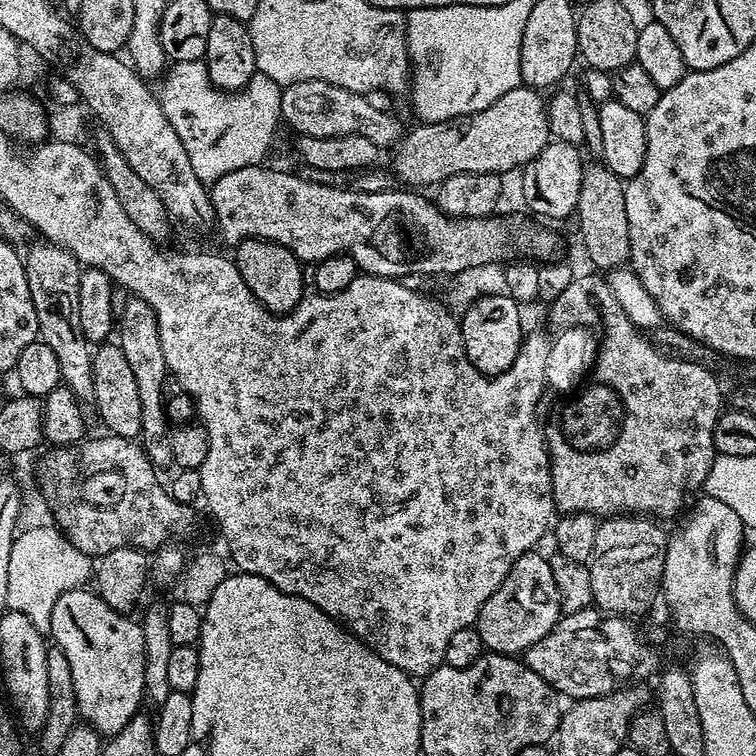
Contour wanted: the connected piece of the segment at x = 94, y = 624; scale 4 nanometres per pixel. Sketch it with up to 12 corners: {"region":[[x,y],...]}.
{"region":[[87,587],[54,602],[79,719],[116,736],[146,700],[143,630]]}

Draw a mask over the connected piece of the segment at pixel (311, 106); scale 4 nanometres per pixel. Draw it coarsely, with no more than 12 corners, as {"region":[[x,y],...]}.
{"region":[[328,81],[283,89],[283,123],[300,136],[402,139],[396,116]]}

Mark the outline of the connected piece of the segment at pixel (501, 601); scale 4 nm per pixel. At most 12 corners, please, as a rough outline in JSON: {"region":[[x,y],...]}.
{"region":[[522,554],[474,627],[524,654],[561,618],[549,557]]}

